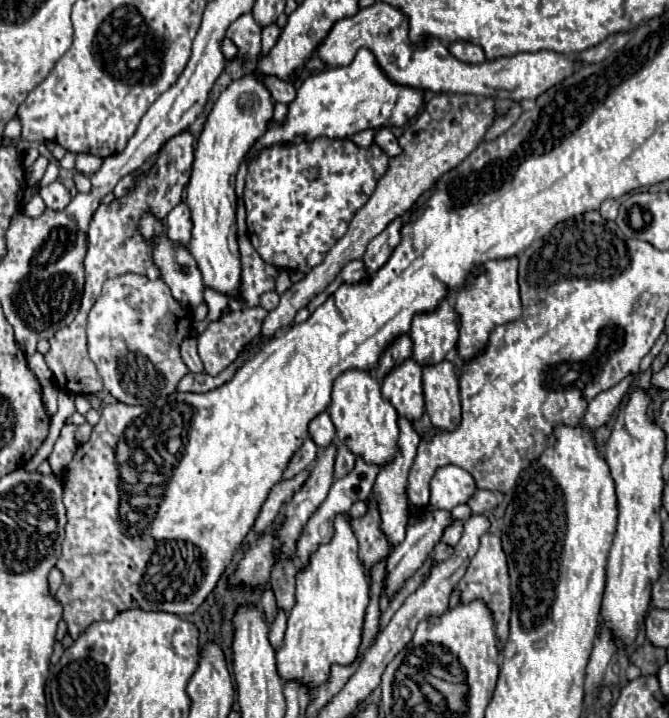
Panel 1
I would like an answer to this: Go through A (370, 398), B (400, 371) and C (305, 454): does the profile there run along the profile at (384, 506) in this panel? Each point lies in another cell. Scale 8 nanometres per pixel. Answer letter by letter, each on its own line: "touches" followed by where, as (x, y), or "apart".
A: touches (396, 444)
B: touches (406, 419)
C: apart

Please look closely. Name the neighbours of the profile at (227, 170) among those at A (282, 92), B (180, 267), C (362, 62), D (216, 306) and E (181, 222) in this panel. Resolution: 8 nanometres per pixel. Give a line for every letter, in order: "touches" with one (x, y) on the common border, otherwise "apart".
A: touches (264, 86)
B: touches (197, 266)
C: touches (259, 137)
D: touches (218, 292)
E: touches (191, 223)

